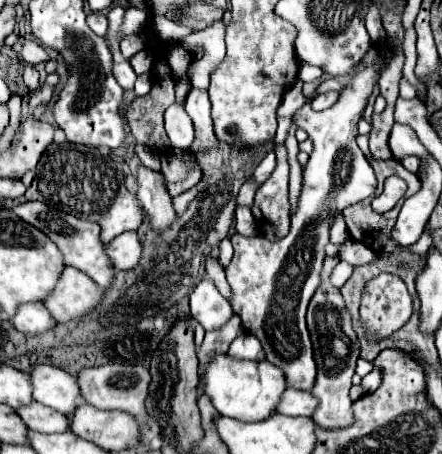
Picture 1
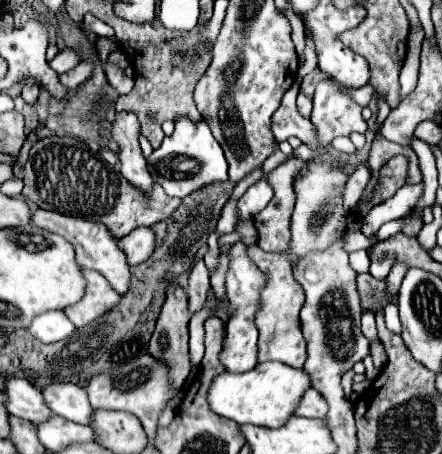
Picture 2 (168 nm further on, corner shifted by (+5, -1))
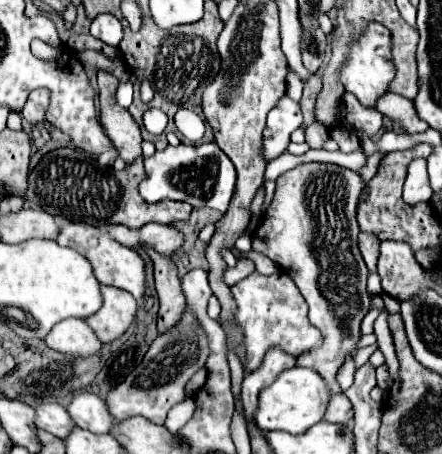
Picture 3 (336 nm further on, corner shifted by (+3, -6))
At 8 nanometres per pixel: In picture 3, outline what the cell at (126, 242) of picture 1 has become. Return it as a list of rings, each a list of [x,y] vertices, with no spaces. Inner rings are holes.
[[[148,223],[140,229],[140,243],[156,249],[162,255],[172,255],[178,251],[178,247],[182,247],[184,233],[174,225]]]

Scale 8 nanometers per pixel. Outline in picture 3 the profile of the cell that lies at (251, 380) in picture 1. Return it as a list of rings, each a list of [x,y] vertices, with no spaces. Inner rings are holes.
[[[292,367],[280,373],[280,377],[260,393],[260,405],[256,409],[254,421],[264,431],[288,431],[288,433],[306,433],[312,425],[322,421],[326,413],[326,403],[330,401],[330,389],[326,381],[306,367]]]

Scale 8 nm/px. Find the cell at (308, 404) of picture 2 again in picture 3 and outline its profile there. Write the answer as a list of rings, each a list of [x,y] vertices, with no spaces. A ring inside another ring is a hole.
[[[338,393],[338,395],[332,395],[328,411],[324,415],[324,421],[344,425],[344,423],[352,421],[352,415],[354,415],[354,409],[352,409],[350,399],[344,393]]]

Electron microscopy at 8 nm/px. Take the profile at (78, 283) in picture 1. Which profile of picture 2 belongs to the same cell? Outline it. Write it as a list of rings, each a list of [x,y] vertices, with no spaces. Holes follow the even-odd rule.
[[[82,270],[84,278],[86,278],[86,292],[84,298],[72,306],[64,308],[64,314],[70,318],[70,322],[76,328],[86,326],[88,322],[92,322],[94,318],[102,316],[104,312],[112,310],[118,302],[120,302],[120,294],[116,294],[108,280],[104,280],[98,272],[94,270]]]

